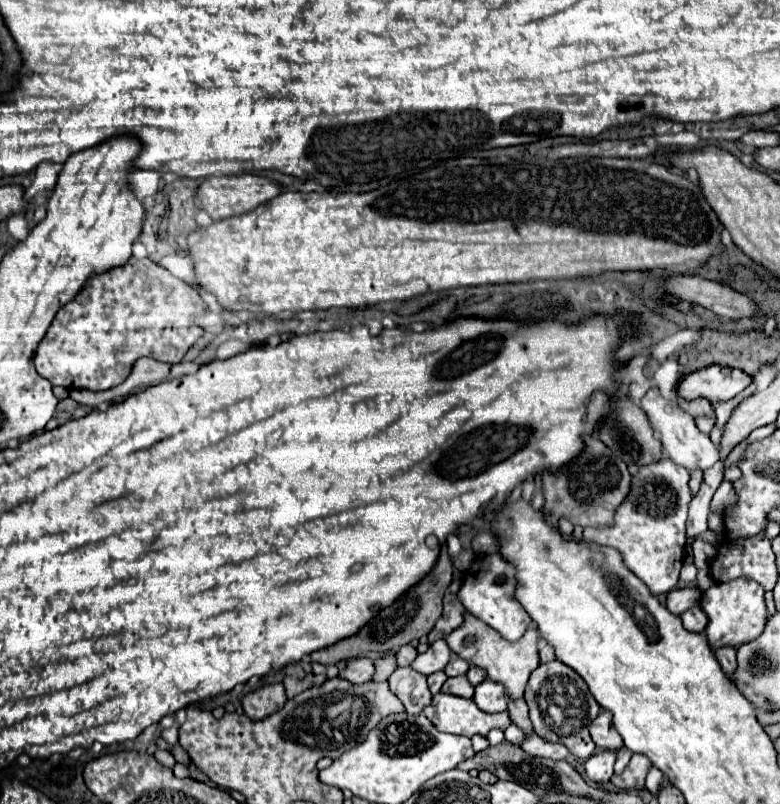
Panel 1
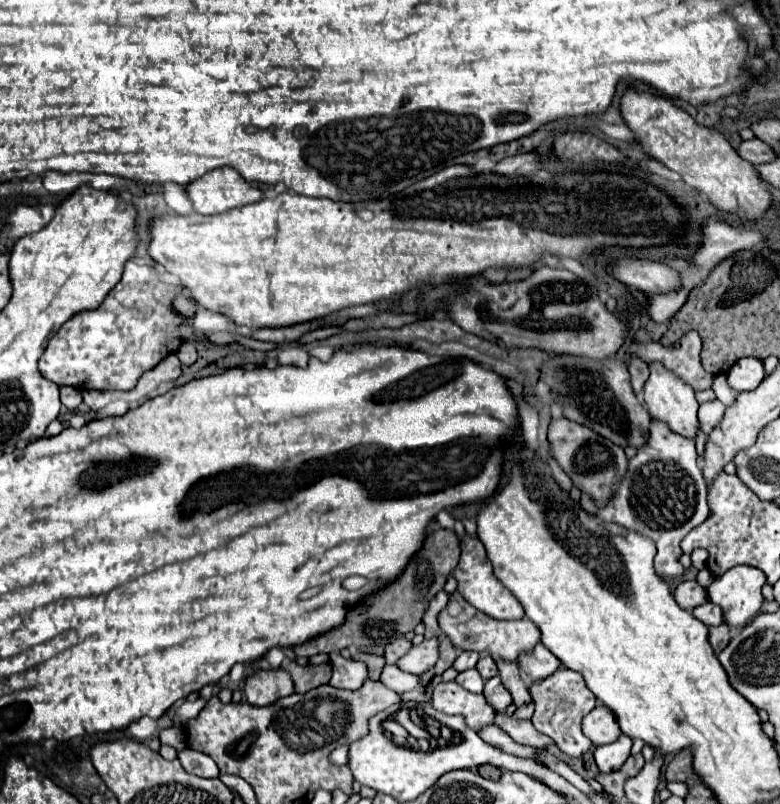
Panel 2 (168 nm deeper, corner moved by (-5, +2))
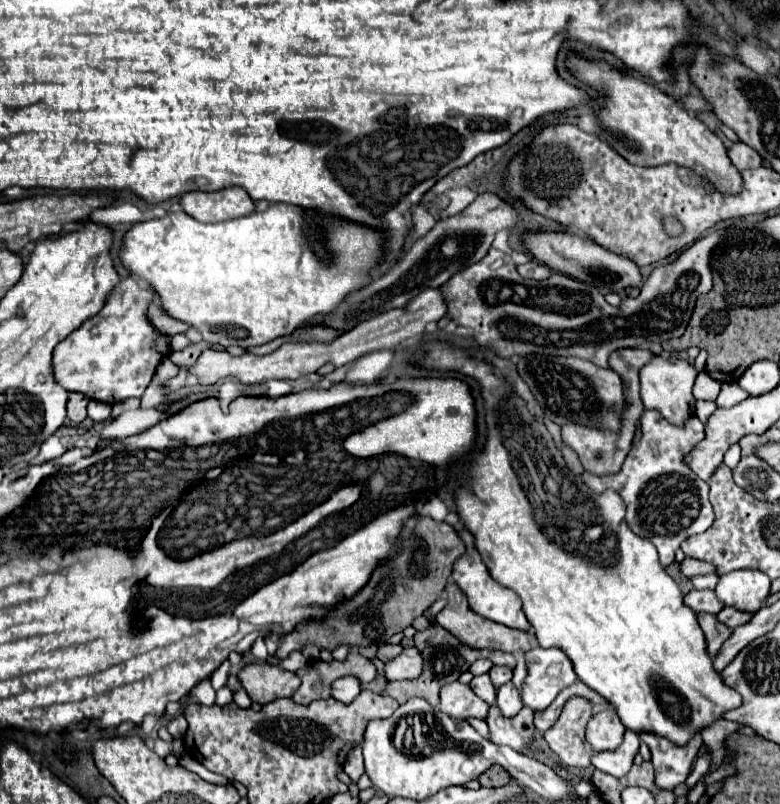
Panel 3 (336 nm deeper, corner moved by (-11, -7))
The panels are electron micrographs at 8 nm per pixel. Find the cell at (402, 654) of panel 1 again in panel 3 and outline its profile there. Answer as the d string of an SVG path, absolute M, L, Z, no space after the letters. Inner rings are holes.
M379 644L377 658L381 658L383 662L387 662L387 660L395 658L401 650L403 650L403 646L399 646L399 644Z

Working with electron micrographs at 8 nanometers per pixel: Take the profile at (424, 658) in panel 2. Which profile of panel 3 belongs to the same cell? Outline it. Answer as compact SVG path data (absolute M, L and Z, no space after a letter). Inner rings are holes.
M403 648L403 652L385 662L383 668L387 680L411 680L417 678L419 670L423 670L423 658L415 648Z

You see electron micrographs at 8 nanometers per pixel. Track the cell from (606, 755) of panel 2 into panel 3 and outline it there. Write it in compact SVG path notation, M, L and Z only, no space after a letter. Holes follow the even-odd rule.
M627 728L621 746L617 746L615 750L595 752L591 764L601 772L607 772L607 774L619 778L631 770L637 750L639 750L639 734L635 730Z

